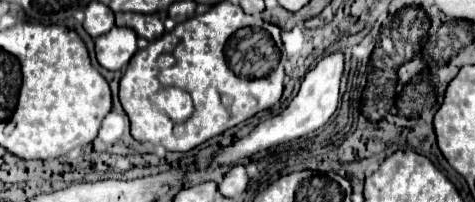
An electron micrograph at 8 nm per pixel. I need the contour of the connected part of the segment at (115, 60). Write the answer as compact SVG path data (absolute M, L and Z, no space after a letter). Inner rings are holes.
M113 27L103 37L97 37L95 51L101 67L124 73L129 59L137 51L137 33L127 27Z

